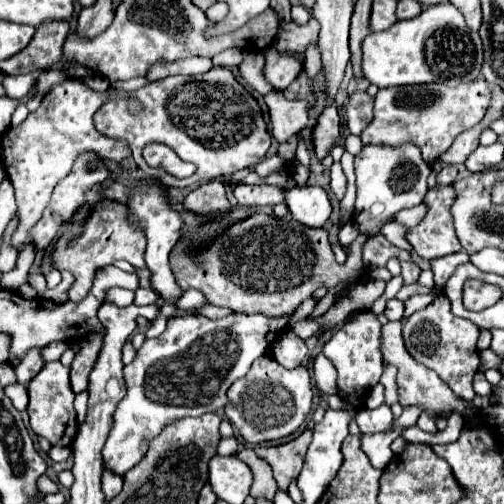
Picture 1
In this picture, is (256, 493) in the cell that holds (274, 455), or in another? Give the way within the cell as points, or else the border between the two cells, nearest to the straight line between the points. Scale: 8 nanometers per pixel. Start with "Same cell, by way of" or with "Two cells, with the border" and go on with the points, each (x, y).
Two cells, with the border (253, 446), (255, 453), (261, 459), (265, 459), (271, 466), (280, 490)

